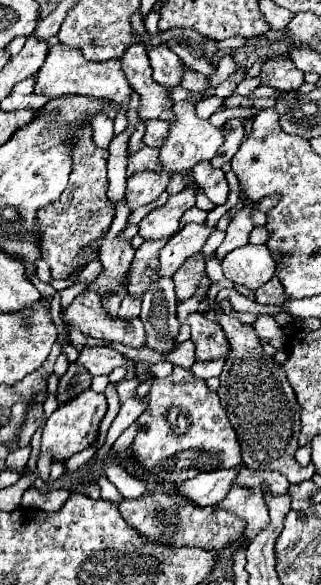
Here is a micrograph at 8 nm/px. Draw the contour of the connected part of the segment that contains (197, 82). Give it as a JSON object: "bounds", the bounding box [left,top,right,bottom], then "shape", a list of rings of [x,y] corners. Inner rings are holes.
{"bounds":[182,71,206,93],"shape":[[[188,71],[184,76],[184,85],[182,87],[186,87],[186,89],[190,89],[190,91],[196,91],[196,93],[202,93],[202,91],[206,91],[206,79],[204,79],[204,75],[202,73],[198,73],[198,71]]]}

